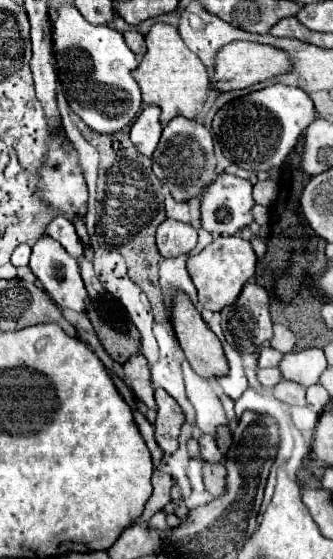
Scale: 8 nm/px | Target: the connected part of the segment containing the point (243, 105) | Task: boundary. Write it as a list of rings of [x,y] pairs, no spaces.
[[[272,84],[264,90],[246,94],[238,100],[222,106],[212,122],[212,130],[218,138],[222,154],[236,166],[260,172],[268,168],[280,168],[290,152],[296,148],[302,132],[316,120],[316,108],[312,98],[294,86]]]

